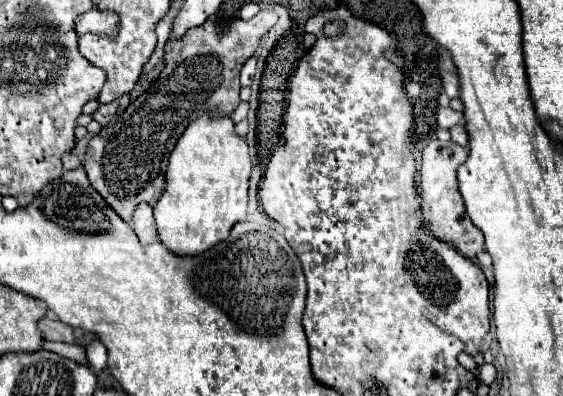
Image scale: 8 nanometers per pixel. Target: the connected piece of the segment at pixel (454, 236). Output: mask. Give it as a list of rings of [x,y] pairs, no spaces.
[[[431,140],[427,148],[423,150],[423,162],[421,162],[421,180],[419,180],[419,196],[421,196],[421,208],[425,216],[425,224],[431,228],[437,238],[451,242],[461,254],[467,258],[475,258],[477,252],[485,248],[483,244],[483,234],[477,226],[471,224],[463,198],[457,190],[457,168],[467,160],[469,150],[455,144],[455,142],[441,142],[441,140]]]

